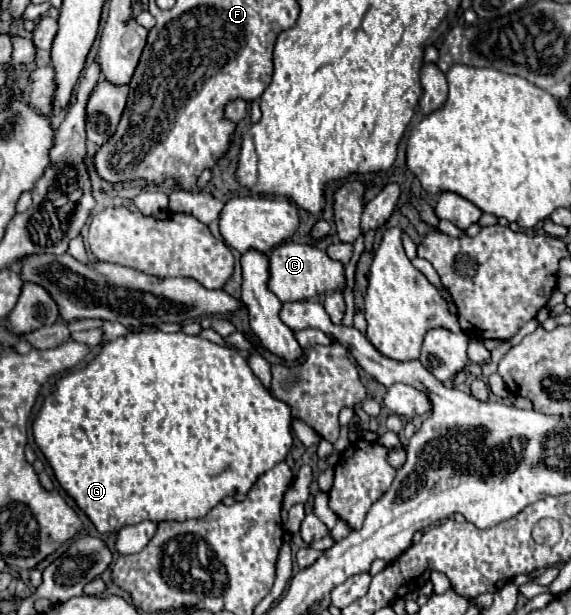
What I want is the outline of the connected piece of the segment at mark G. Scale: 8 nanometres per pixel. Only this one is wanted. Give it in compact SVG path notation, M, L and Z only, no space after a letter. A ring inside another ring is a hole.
M130 333L126 337L118 337L116 341L104 345L96 357L92 357L86 365L68 371L64 377L56 381L56 389L44 399L34 423L32 435L46 461L50 463L54 477L60 487L76 501L76 505L88 515L94 527L100 533L116 533L122 527L142 523L146 519L154 523L162 521L186 521L204 517L216 503L220 503L228 495L248 493L256 483L260 473L272 469L272 465L284 461L292 447L292 431L290 431L290 409L282 401L278 401L266 387L262 387L260 379L250 371L244 355L234 347L220 347L204 337L192 337L186 333Z

